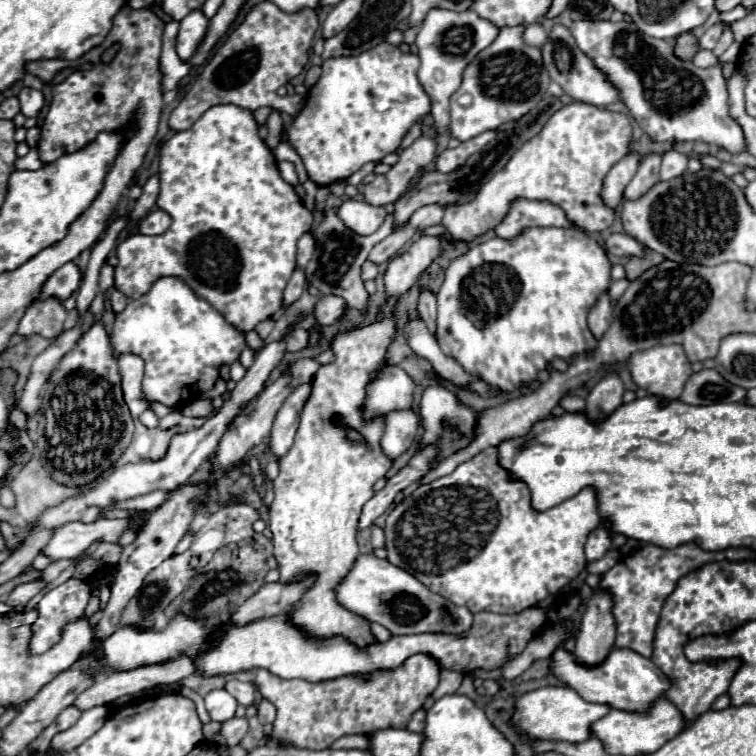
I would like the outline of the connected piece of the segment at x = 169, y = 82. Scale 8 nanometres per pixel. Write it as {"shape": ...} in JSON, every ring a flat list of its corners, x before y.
{"shape":[[171,20,165,24,165,32,163,32,163,54,161,54,161,70,163,70,163,90,171,90,175,88,175,84,187,76,187,72,191,70,191,66,187,62,183,62,177,54,175,54,175,34,179,30,179,22]]}

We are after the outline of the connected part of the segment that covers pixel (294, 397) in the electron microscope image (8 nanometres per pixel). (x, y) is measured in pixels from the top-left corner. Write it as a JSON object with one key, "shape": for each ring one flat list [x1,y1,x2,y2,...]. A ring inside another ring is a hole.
{"shape":[[303,384,303,386,295,388,291,392,291,396,283,402,281,410,277,412,277,416,273,420,271,436,269,436,269,448,271,448,271,454,275,460,281,460,289,452,295,432,299,428,301,410,303,410,309,394,311,394,311,384]]}

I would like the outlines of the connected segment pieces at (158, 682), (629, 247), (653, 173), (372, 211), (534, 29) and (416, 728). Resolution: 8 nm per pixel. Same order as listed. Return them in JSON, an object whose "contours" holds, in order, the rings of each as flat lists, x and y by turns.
{"contours":[[[179,656,171,662,165,662,165,664,155,664,155,666,143,666,143,668,135,668,135,670,129,670,129,672,115,672,115,674,103,674,95,680,95,684,87,690,83,690,75,700,73,700,73,706,79,708,81,712,83,710,89,710,93,706,99,706,99,704,109,704,109,702,115,702,123,696,133,696,133,694,139,694,139,692,145,692,145,690,151,690,151,688,157,688,157,686,167,686,167,684,177,684,181,678,185,676,191,676,195,672,195,666,191,664,191,660,187,656]],[[611,234,607,238,607,252,615,256,643,256,643,244,627,234]],[[647,154,641,160,633,180,627,184,625,198,635,200,635,198,643,196,653,184,657,184,659,182,659,166,661,166,661,156,659,154]],[[349,198,339,206,337,214,347,224,347,228,361,236,369,236,383,224,387,210,383,206,371,206,365,200]],[[529,24,527,28,525,28,525,34,523,34,523,40,527,42,527,44,531,44,531,46,537,46,537,48,541,48,543,46,543,42,547,40,547,32,543,30,543,26,541,24]],[[417,710,417,712,413,714,413,718,411,718,407,730,419,734,419,732,423,732,423,728,425,728,425,710]]]}

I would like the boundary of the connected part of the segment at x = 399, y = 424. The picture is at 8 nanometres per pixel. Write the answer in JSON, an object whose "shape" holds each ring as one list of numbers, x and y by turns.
{"shape":[[411,408,389,412,385,418,385,434,381,438,383,452,391,460,401,456,411,446,417,428,419,428,419,416]]}

